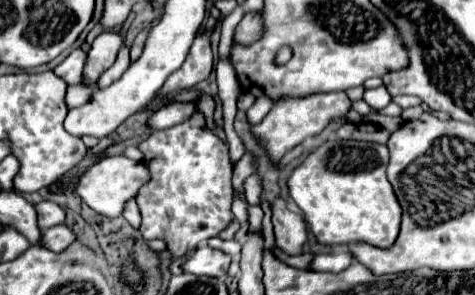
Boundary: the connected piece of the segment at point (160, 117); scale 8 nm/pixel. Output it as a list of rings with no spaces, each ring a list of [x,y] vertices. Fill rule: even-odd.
[[[197,100],[191,102],[173,102],[165,108],[161,108],[159,112],[155,112],[149,120],[149,128],[151,130],[163,130],[163,128],[171,128],[175,124],[181,124],[183,120],[187,120],[189,116],[193,116],[197,110]]]

